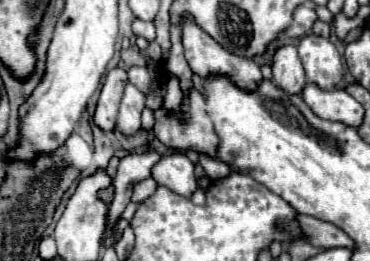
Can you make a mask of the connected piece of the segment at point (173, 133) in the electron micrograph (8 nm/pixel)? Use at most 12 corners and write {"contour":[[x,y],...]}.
{"contour":[[201,93],[187,111],[155,109],[155,137],[175,151],[215,157],[219,139]]}

